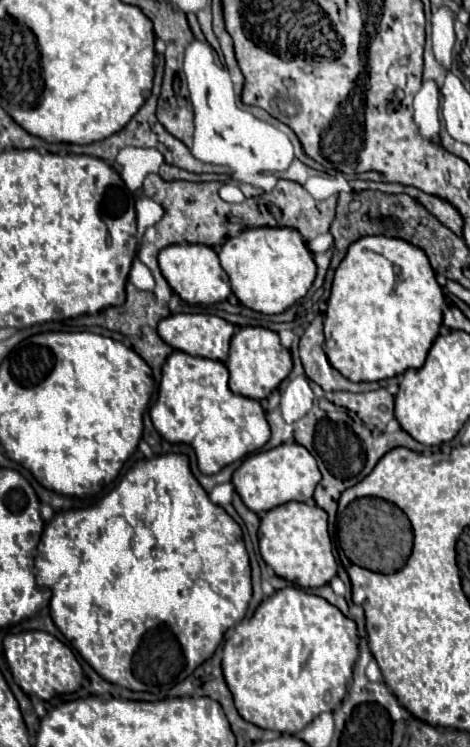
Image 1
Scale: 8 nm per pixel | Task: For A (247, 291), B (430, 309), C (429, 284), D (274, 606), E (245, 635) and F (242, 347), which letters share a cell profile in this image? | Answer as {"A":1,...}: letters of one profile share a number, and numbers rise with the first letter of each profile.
{"A":1,"B":2,"C":2,"D":3,"E":3,"F":4}

